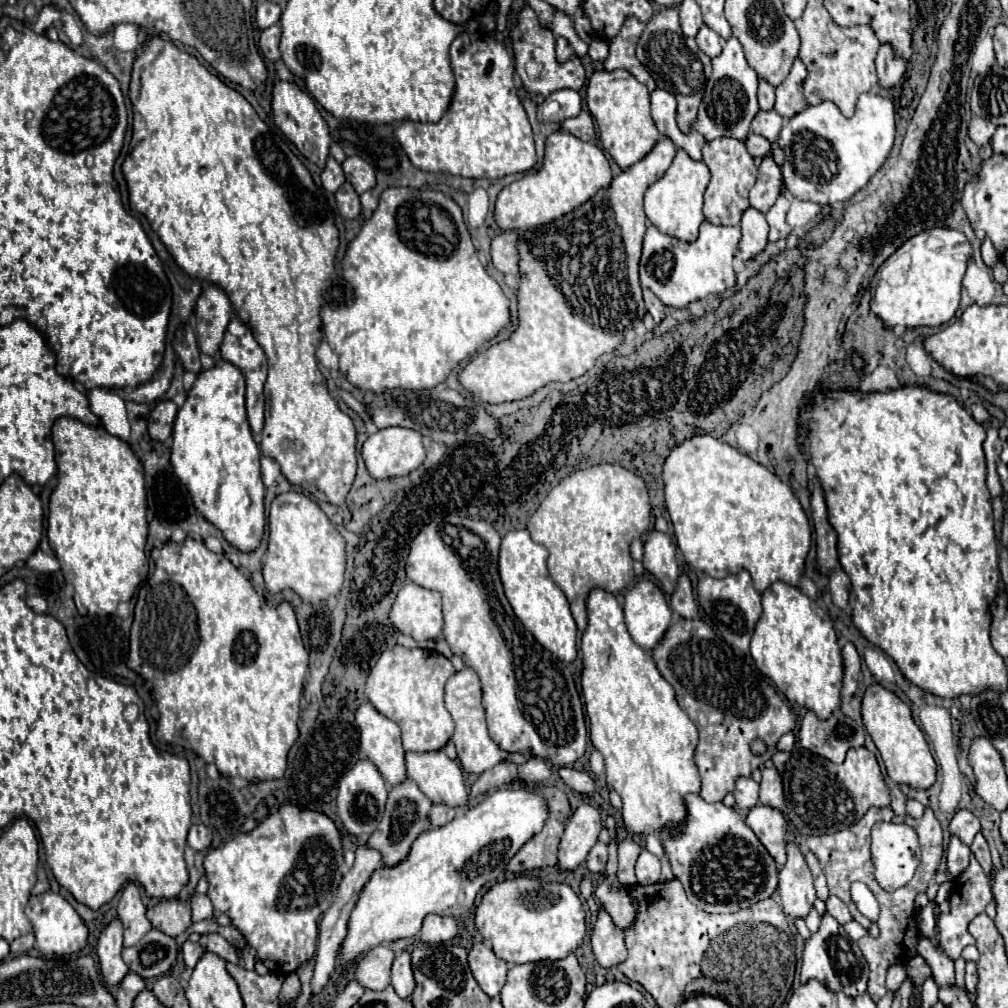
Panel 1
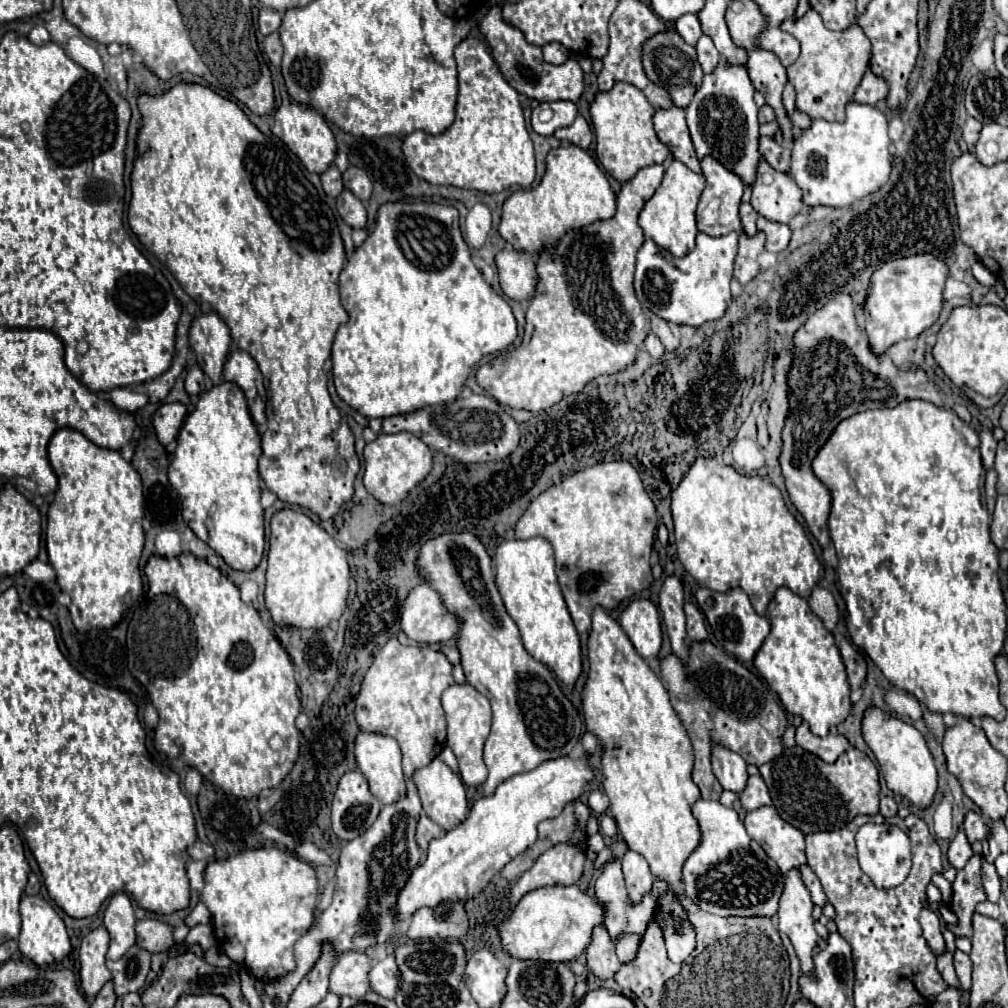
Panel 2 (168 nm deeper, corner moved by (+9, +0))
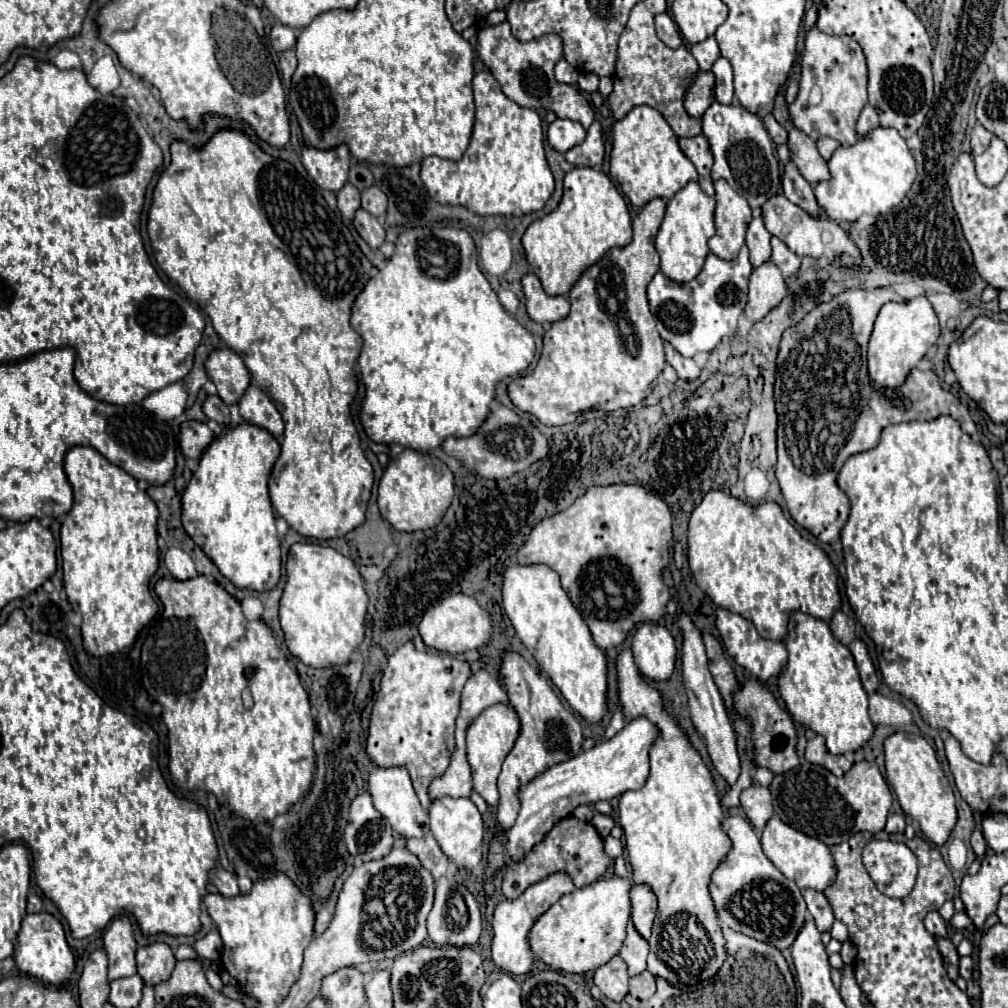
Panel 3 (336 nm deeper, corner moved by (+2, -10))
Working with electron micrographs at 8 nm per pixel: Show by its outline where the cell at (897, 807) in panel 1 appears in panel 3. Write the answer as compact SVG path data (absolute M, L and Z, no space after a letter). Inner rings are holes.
M890 814L884 830L886 830L888 834L898 834L898 832L904 832L904 830L906 830L906 818L904 818L904 816L898 816L898 814Z

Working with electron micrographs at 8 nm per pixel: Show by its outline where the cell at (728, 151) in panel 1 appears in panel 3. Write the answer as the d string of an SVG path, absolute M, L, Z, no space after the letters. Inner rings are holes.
M716 180L716 234L710 238L710 252L722 260L734 260L744 246L744 234L752 220L746 198L740 198L726 180Z

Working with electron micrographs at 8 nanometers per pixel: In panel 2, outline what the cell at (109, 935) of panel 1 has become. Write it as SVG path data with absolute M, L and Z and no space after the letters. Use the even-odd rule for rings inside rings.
M101 926L91 930L81 940L81 988L87 996L95 996L107 980L111 980L111 972L105 966L105 954L109 948L109 932Z

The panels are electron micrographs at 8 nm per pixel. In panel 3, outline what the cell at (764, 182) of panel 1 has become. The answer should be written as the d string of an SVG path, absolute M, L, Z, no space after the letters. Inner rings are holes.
M754 218L748 226L746 232L746 246L750 248L750 262L754 268L766 264L766 260L770 260L772 256L772 248L770 248L770 232L764 226L762 218Z

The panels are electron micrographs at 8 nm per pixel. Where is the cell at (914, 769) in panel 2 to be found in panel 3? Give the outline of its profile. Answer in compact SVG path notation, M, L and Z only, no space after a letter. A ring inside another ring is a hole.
M892 734L884 742L886 750L886 780L894 792L904 814L918 822L922 834L936 846L944 846L956 826L956 802L954 792L936 760L932 746L926 740L913 734Z

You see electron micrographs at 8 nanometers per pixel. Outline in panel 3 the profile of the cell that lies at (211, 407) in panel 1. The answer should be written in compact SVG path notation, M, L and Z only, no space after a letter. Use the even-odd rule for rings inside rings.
M252 424L230 426L216 438L200 458L198 470L182 494L182 526L218 570L236 586L254 592L268 592L280 582L280 540L276 534L276 516L268 496L268 478L280 456L280 444L264 428Z

